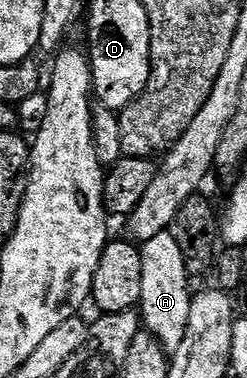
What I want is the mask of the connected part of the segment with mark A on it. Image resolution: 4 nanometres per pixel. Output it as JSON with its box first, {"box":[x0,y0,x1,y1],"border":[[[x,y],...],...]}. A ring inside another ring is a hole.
{"box":[139,230,193,352],"border":[[[170,230],[160,232],[154,238],[142,242],[143,259],[142,286],[140,287],[139,315],[142,326],[159,339],[166,352],[177,350],[187,329],[191,311],[193,291],[189,289],[191,275],[186,271],[186,261],[179,249],[179,243]]]}

